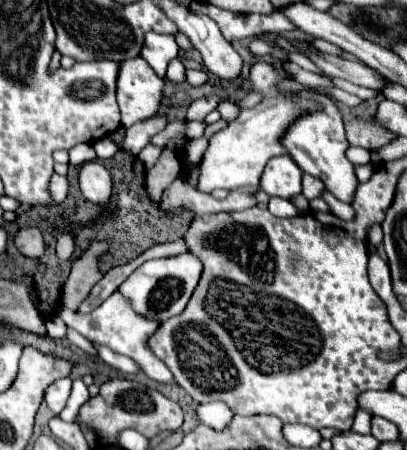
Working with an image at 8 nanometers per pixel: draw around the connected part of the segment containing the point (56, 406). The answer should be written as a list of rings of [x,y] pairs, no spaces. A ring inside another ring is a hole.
[[[61,378],[55,380],[47,390],[45,390],[45,402],[51,408],[53,414],[59,414],[65,408],[65,402],[71,392],[71,378]]]

